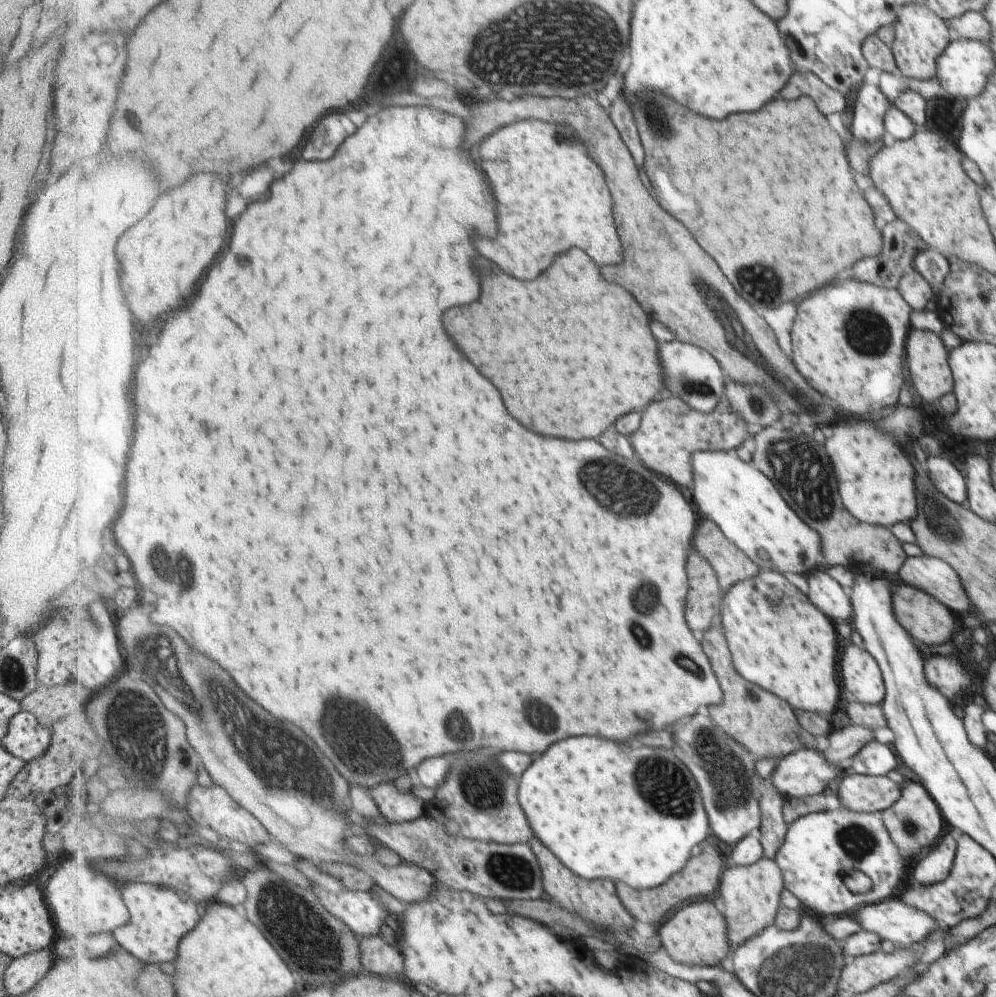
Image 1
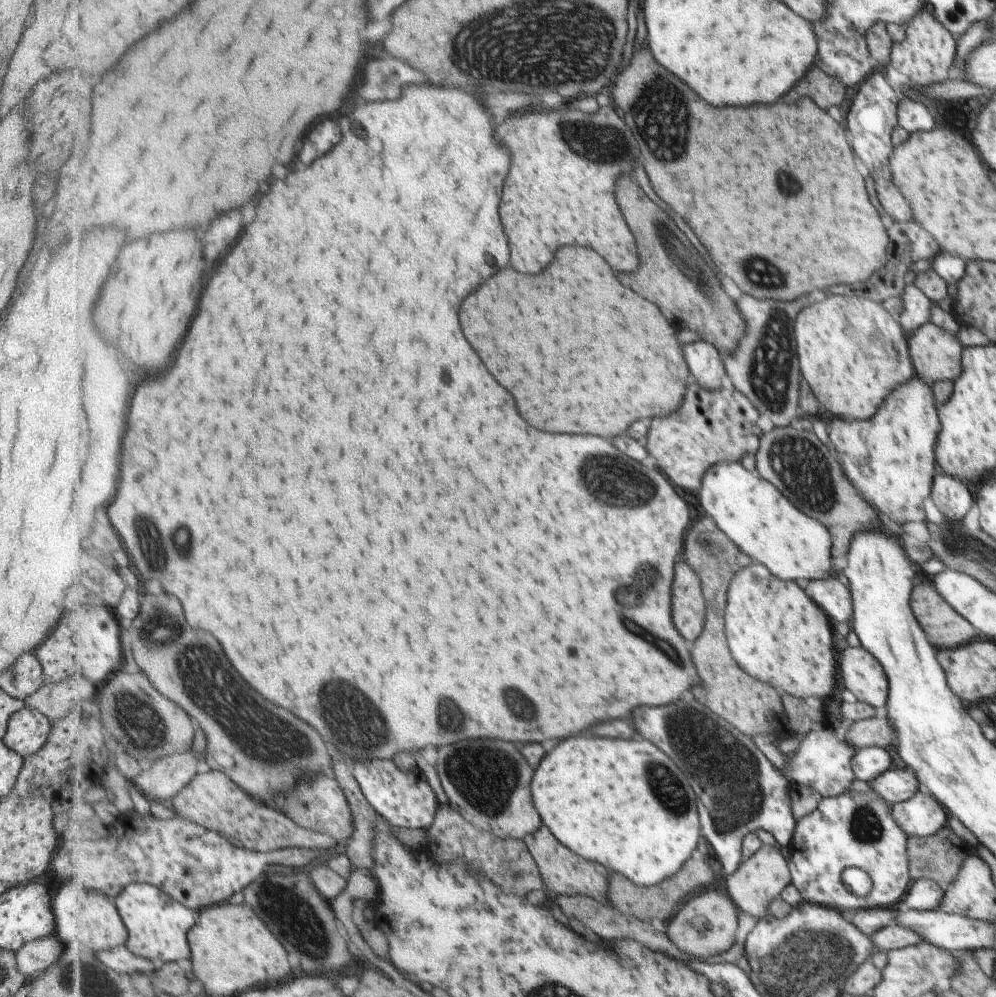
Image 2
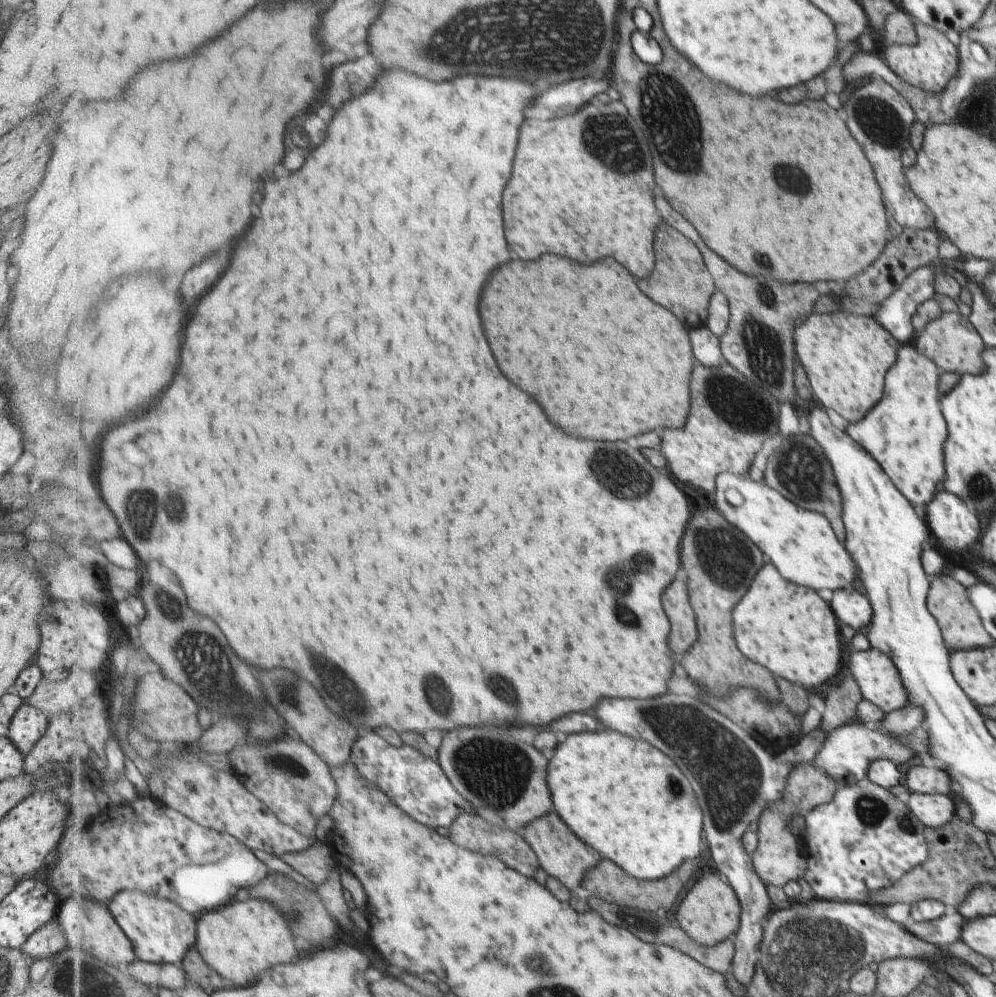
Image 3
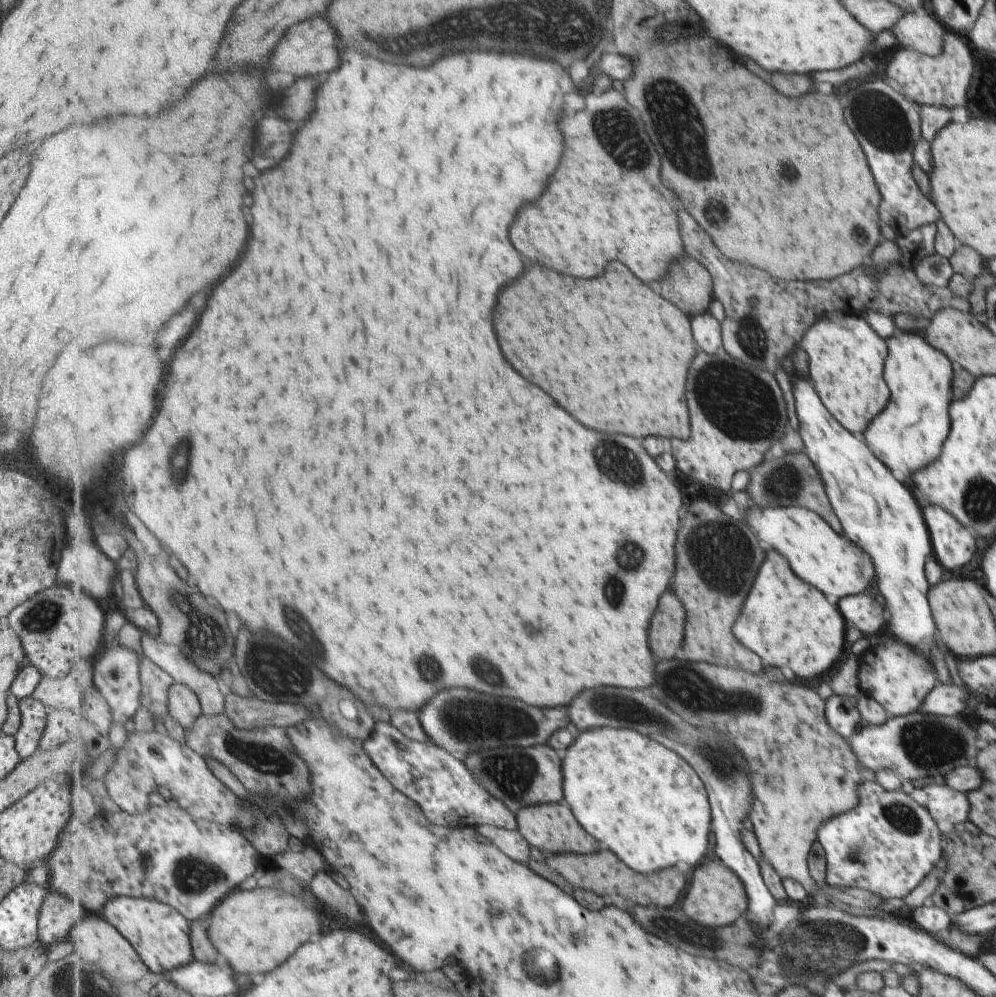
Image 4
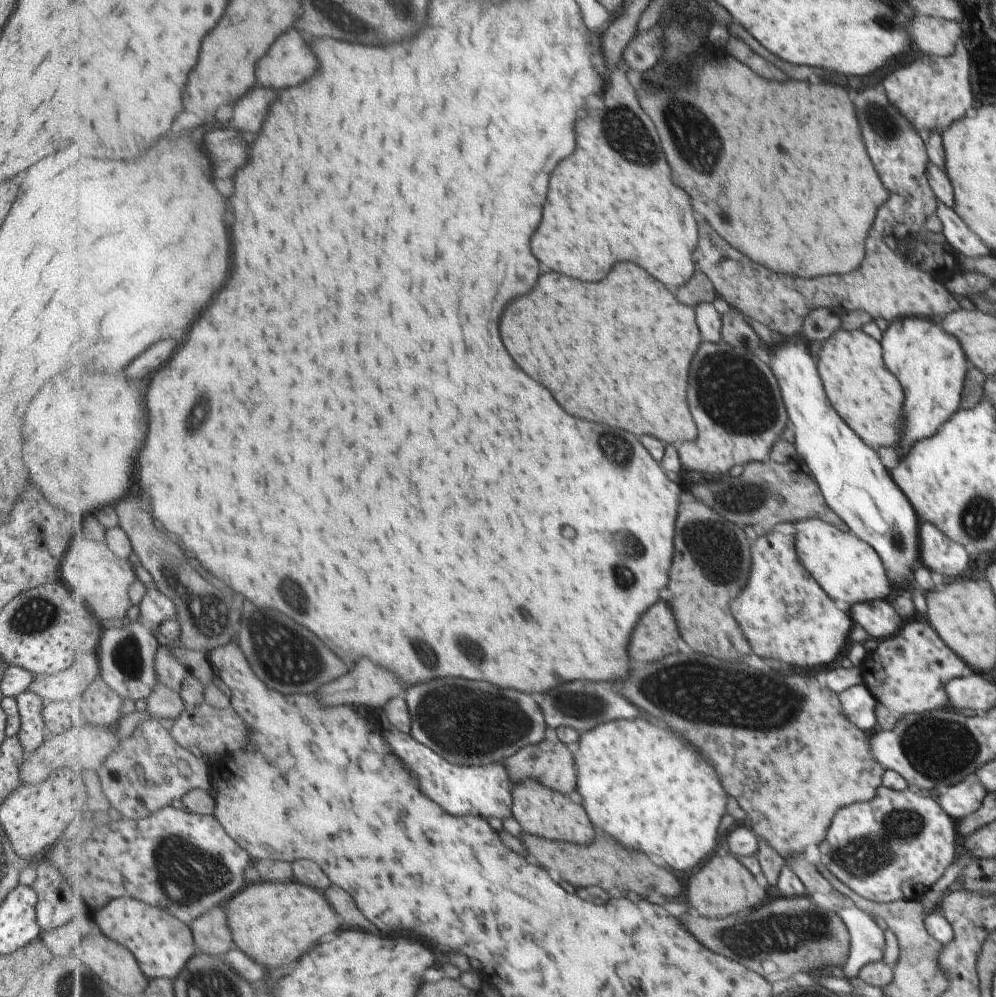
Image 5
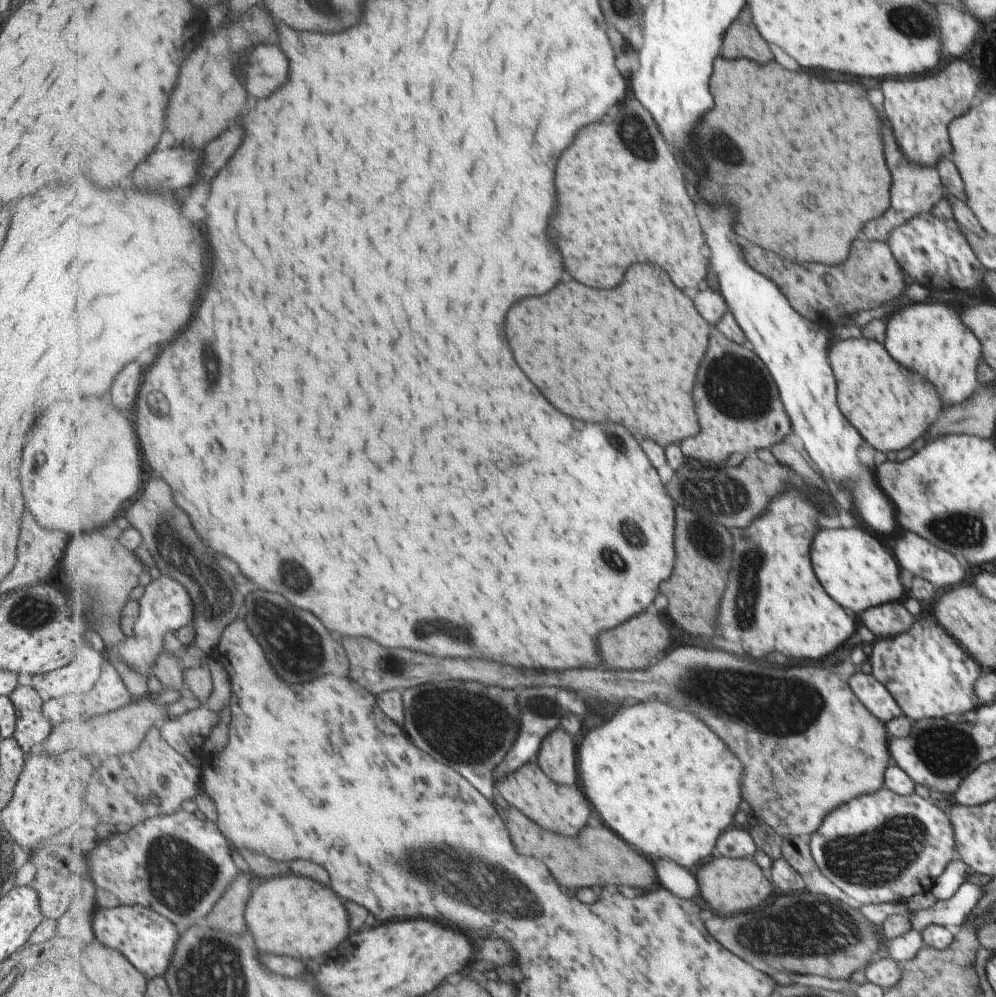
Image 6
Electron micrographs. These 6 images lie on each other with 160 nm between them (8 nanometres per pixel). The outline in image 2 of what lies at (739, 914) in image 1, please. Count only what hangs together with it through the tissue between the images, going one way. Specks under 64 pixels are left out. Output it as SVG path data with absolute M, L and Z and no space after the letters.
M762 844L749 858L742 860L735 874L726 877L727 894L741 912L756 920L768 914L769 904L789 885L790 870L779 849L777 845Z

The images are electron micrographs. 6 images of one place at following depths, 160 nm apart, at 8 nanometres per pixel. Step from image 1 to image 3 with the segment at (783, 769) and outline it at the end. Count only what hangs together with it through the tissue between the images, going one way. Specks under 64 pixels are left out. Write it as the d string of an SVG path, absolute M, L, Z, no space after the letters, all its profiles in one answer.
M854 721L827 732L827 738L811 760L811 765L823 769L839 788L864 780L870 762L885 759L899 766L906 760L911 760L914 754L913 748L905 746L897 735L892 735L878 724L867 725Z

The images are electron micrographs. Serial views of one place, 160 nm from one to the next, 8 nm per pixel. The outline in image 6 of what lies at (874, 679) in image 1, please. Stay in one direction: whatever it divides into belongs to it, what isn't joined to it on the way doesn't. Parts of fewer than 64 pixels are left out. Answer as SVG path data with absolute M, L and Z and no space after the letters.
M921 618L913 622L905 633L885 639L875 639L871 643L872 676L889 692L893 701L900 707L902 714L911 720L922 721L943 719L947 715L968 715L978 706L974 686L979 677L979 665L943 631L933 618Z

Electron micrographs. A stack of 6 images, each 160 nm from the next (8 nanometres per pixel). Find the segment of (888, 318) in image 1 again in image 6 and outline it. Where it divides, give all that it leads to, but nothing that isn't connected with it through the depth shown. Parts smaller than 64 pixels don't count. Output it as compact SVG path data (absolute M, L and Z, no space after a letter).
M863 338L841 340L841 342L837 340L833 344L833 350L829 350L829 362L833 362L833 374L837 374L837 402L841 402L845 418L849 418L849 422L853 422L857 430L861 430L861 438L865 438L865 442L875 450L889 452L905 448L936 420L935 410L939 413L939 408L935 388L929 381L925 382L925 378L921 380L919 374L905 370L901 364L897 364L879 342Z

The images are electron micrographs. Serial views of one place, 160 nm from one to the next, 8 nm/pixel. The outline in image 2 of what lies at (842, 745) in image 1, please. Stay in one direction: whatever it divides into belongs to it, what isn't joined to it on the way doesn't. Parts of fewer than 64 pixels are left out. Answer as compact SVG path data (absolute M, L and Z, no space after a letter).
M871 717L856 721L844 736L844 740L853 748L863 747L887 748L895 742L896 734L893 725L885 718Z

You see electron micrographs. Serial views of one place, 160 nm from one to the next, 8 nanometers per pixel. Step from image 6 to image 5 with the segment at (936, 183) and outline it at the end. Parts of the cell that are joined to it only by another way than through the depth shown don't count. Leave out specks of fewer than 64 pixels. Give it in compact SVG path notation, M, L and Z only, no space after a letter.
M871 88L861 90L853 98L853 106L857 106L857 118L861 118L861 134L865 134L865 146L869 146L869 158L873 158L881 182L885 182L888 194L892 195L877 214L877 226L873 226L875 234L881 237L889 232L898 239L923 233L924 222L936 212L938 205L927 179L929 162L924 136L912 129L904 115L897 112L899 109L887 102L883 92Z

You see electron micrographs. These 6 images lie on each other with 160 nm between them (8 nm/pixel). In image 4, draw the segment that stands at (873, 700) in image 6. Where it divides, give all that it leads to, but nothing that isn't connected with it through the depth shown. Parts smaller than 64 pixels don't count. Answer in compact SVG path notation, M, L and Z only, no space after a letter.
M831 695L826 701L825 718L828 725L844 739L848 739L862 724L862 718L856 707L856 698L852 696Z

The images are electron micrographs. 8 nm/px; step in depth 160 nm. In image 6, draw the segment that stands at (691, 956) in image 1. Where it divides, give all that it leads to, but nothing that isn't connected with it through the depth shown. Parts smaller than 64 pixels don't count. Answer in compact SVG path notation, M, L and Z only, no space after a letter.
M713 856L705 862L705 866L699 866L695 870L698 882L701 884L703 898L715 908L718 914L724 914L726 917L730 913L751 911L751 908L761 904L771 894L771 884L763 876L764 873L753 859L731 859L721 858L721 856Z

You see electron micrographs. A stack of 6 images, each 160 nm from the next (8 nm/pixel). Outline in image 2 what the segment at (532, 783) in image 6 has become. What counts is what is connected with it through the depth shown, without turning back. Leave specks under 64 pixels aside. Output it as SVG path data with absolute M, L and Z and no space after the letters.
M545 824L536 833L528 834L523 839L540 866L545 890L548 895L564 894L571 896L582 894L601 899L601 902L605 901L606 904L609 904L608 880L611 872L601 863L587 860L576 852L573 852Z

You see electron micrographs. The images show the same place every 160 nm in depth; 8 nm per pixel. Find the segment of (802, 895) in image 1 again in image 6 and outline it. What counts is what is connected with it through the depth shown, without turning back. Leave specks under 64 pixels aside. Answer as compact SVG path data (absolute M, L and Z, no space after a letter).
M885 787L852 800L827 814L821 826L806 840L819 875L863 905L904 902L913 894L929 891L933 880L940 878L953 860L955 830L951 830L948 816L917 794L900 796Z

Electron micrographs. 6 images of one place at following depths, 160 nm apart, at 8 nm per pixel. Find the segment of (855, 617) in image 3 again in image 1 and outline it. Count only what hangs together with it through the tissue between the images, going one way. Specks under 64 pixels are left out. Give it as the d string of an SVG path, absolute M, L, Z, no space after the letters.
M825 569L809 571L804 575L807 582L811 602L823 612L833 618L833 622L843 622L849 616L852 617L852 607L848 596L841 589L841 586L831 576L828 576Z

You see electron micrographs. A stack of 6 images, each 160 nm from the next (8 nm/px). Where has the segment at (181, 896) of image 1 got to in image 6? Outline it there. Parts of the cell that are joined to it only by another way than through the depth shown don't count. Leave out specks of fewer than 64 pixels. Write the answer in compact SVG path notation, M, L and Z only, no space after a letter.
M121 905L120 907L99 907L94 913L93 926L97 944L123 952L133 966L150 981L155 977L163 977L172 964L180 940L182 928L161 916L151 907L143 905Z

